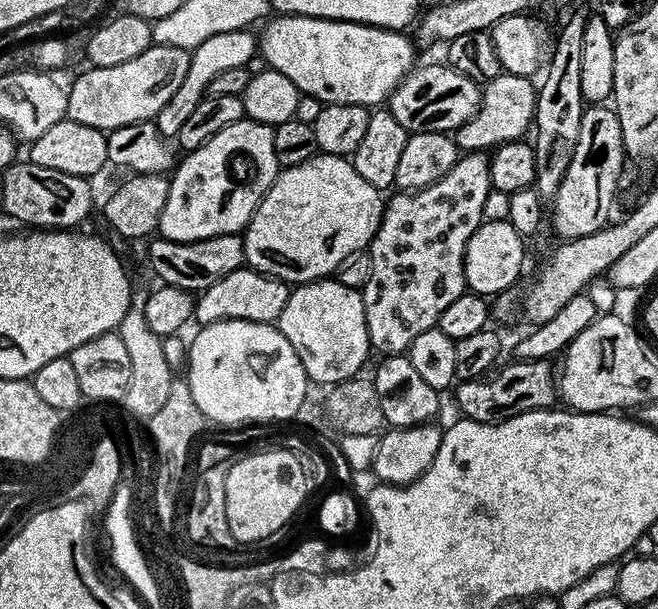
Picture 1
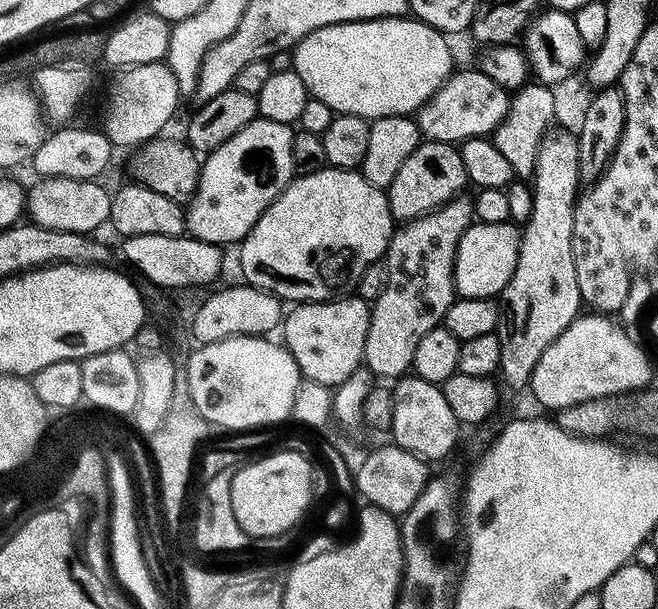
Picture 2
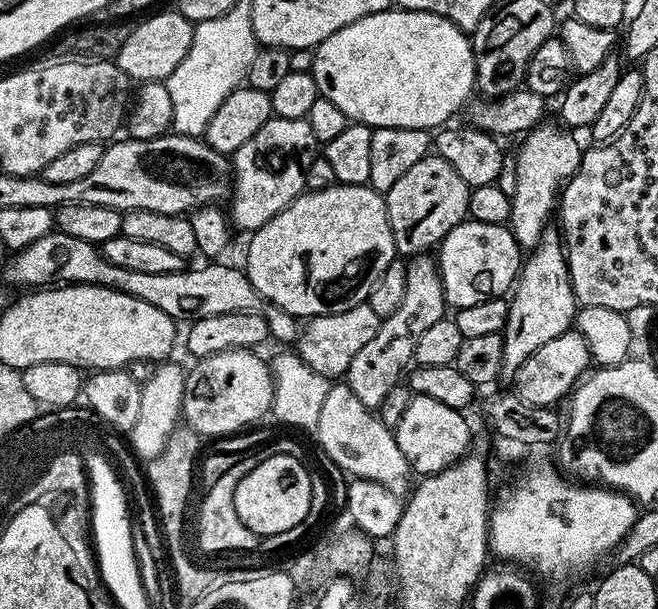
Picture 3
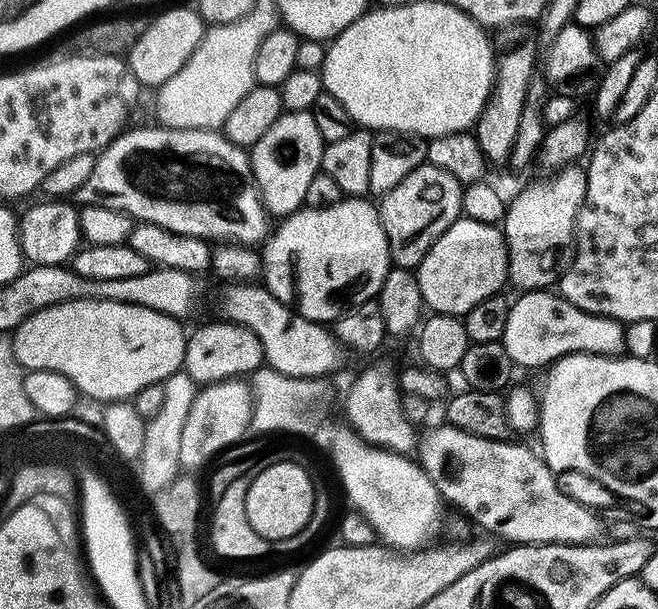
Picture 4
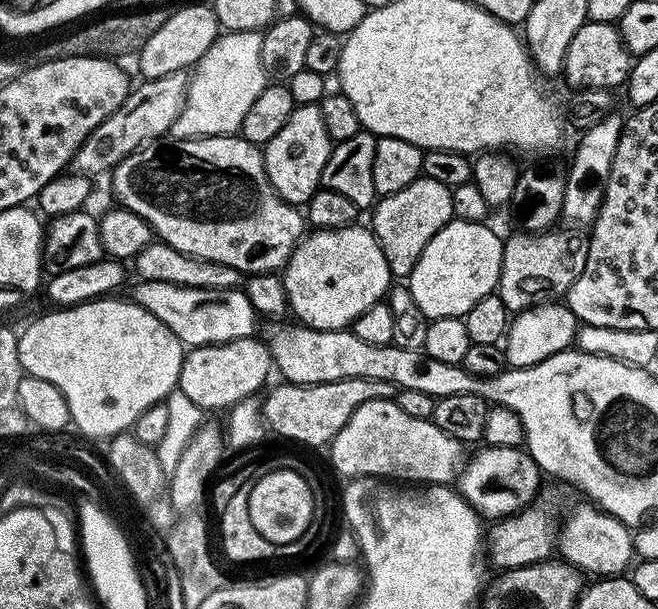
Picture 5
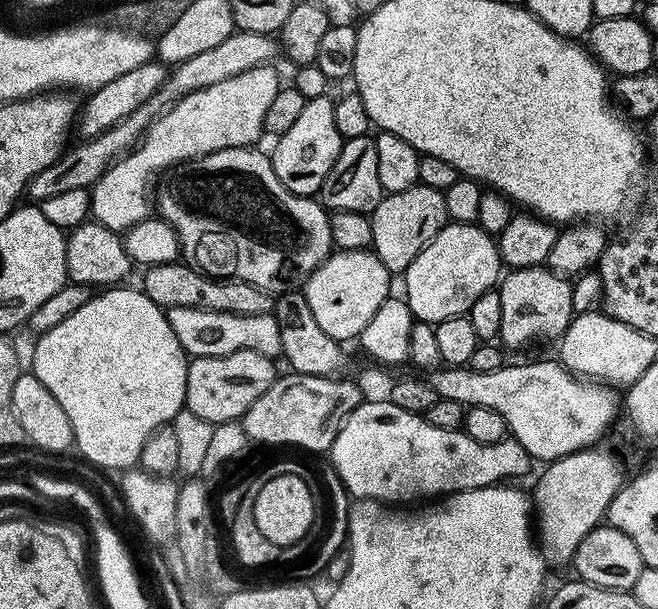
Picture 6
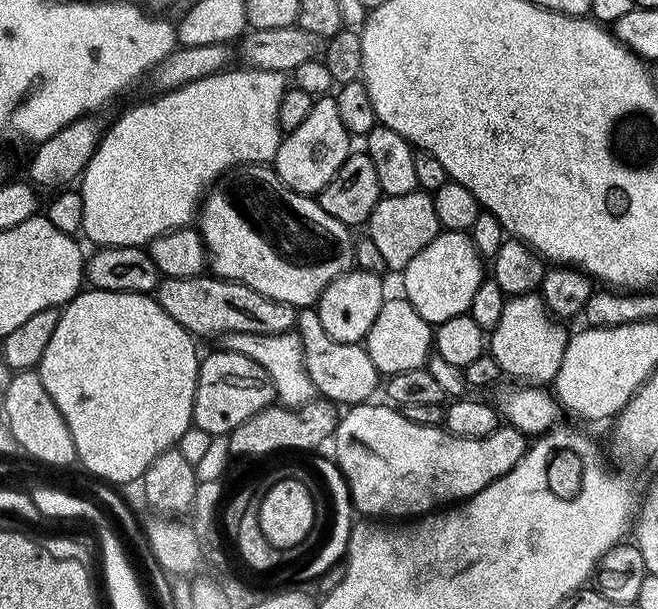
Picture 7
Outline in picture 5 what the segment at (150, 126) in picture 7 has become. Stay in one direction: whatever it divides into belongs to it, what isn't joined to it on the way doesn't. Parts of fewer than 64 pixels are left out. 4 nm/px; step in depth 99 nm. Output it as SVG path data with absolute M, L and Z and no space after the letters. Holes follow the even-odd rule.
M224 32L222 36L222 44L224 40L224 56L219 50L207 52L200 60L200 63L195 67L194 75L190 80L190 95L188 101L184 103L184 109L179 118L174 122L171 135L178 140L190 140L202 136L230 136L239 133L242 126L242 120L246 118L246 112L250 110L250 106L254 106L254 98L258 98L258 94L262 94L266 83L266 73L262 66L262 35L260 32Z

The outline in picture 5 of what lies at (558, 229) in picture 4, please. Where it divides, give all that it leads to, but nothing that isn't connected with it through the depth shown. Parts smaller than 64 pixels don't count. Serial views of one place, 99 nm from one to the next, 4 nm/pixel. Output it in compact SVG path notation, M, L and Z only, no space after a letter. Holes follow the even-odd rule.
M520 230L517 236L504 240L498 295L508 314L524 312L536 305L567 297L570 286L574 286L578 274L582 274L588 253L587 239L583 235L571 236L572 232L568 230L556 231L533 234Z

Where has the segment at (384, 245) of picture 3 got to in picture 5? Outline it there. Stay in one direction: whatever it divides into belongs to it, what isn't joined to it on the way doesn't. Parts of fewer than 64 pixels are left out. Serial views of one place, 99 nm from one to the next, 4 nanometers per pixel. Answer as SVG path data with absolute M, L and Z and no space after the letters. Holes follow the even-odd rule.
M359 223L347 228L322 228L312 230L301 240L300 245L292 251L291 258L282 269L282 281L291 315L305 328L318 330L347 329L370 306L381 303L390 291L394 277L386 266L382 246L378 246L371 227L360 228Z

